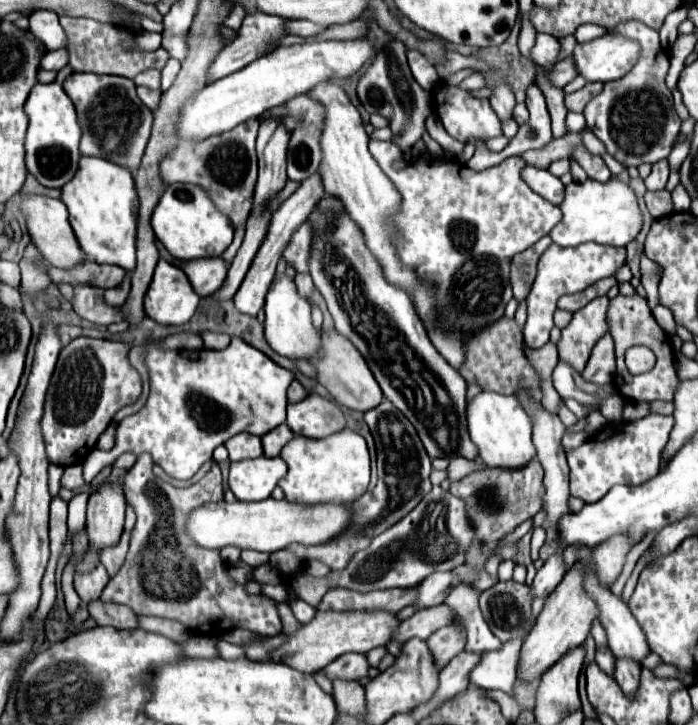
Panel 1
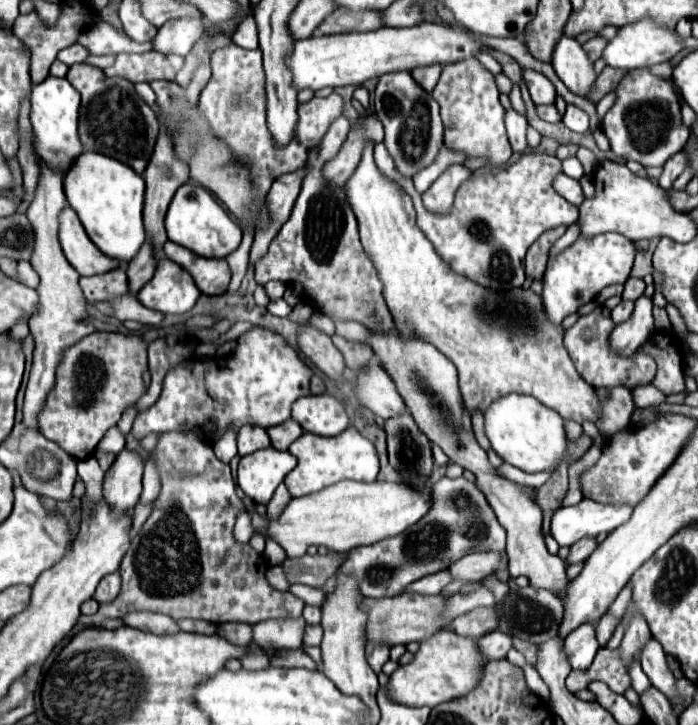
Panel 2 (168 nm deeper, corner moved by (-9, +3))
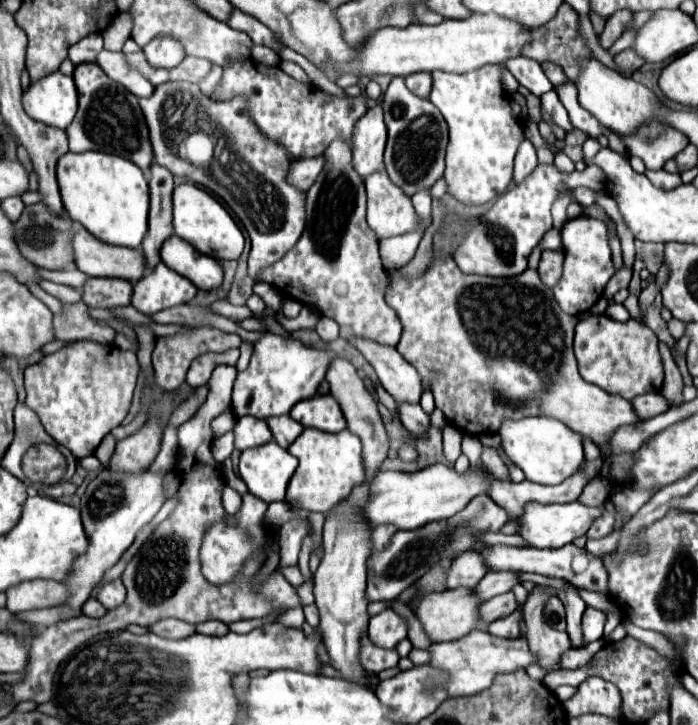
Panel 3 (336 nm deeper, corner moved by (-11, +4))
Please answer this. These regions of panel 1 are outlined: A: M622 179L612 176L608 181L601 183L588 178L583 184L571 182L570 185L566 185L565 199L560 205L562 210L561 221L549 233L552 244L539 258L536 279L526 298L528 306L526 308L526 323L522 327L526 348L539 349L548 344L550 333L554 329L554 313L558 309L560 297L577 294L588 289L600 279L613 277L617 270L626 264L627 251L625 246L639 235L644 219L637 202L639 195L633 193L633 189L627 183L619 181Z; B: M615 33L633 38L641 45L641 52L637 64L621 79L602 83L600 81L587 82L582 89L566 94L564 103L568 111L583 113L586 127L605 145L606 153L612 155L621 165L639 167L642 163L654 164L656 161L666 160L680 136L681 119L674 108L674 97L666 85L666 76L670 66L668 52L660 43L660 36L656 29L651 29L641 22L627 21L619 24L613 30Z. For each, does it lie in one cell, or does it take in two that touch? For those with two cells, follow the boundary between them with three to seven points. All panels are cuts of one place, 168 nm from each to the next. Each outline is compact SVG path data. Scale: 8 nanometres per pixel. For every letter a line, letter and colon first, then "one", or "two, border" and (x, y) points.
A: two, border (552, 243), (575, 246), (594, 241), (624, 247)
B: two, border (604, 84), (601, 90), (584, 107), (582, 112)

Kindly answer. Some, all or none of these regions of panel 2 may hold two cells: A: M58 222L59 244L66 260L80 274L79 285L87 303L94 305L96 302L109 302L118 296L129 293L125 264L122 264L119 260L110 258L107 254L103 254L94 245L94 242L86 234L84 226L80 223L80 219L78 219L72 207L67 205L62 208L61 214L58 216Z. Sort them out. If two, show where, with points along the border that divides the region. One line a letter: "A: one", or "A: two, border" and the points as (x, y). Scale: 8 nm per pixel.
A: two, border (121, 264), (105, 272), (81, 277)

